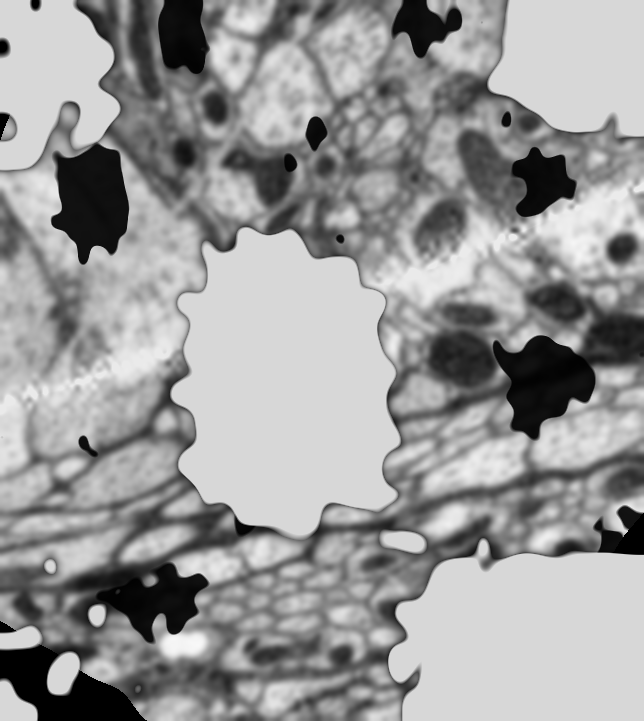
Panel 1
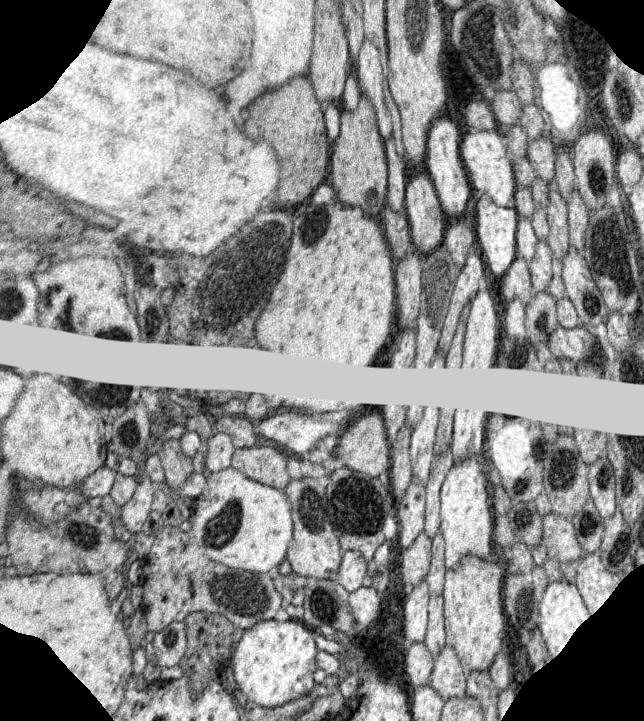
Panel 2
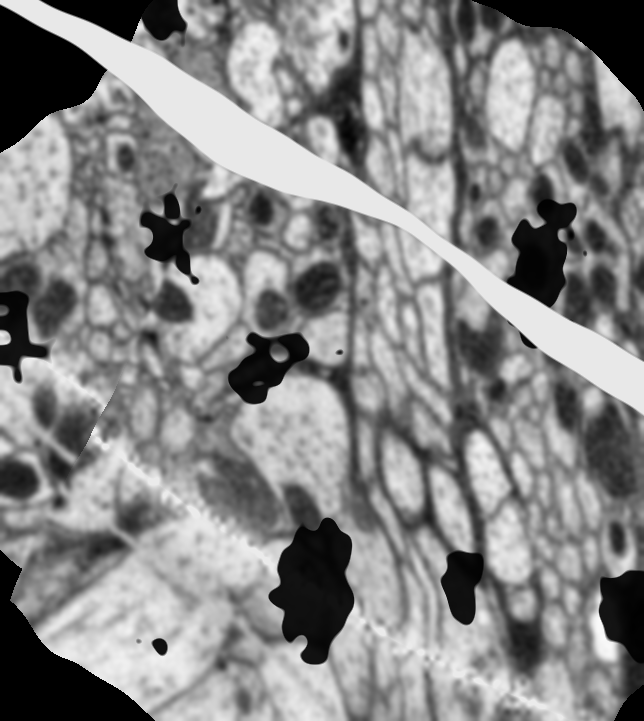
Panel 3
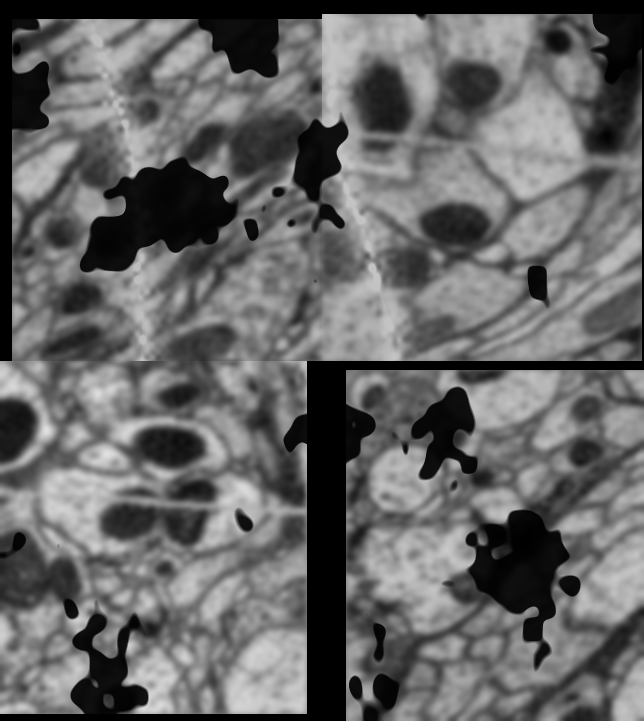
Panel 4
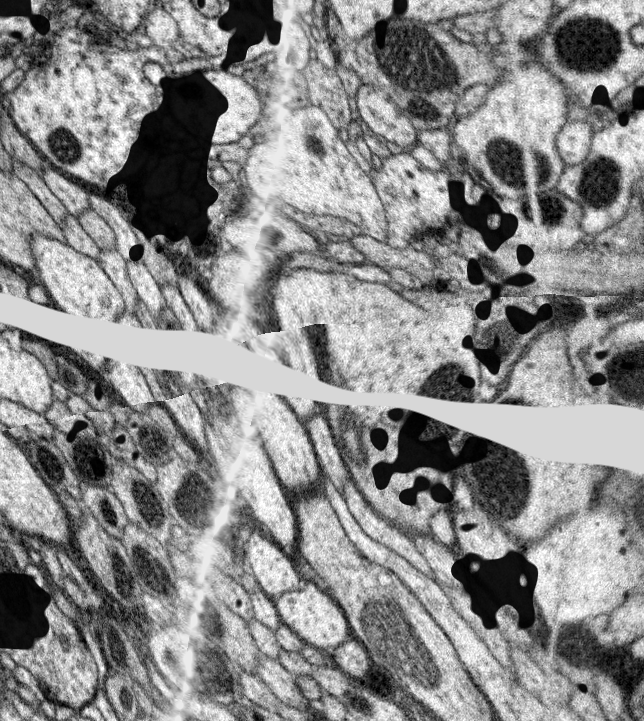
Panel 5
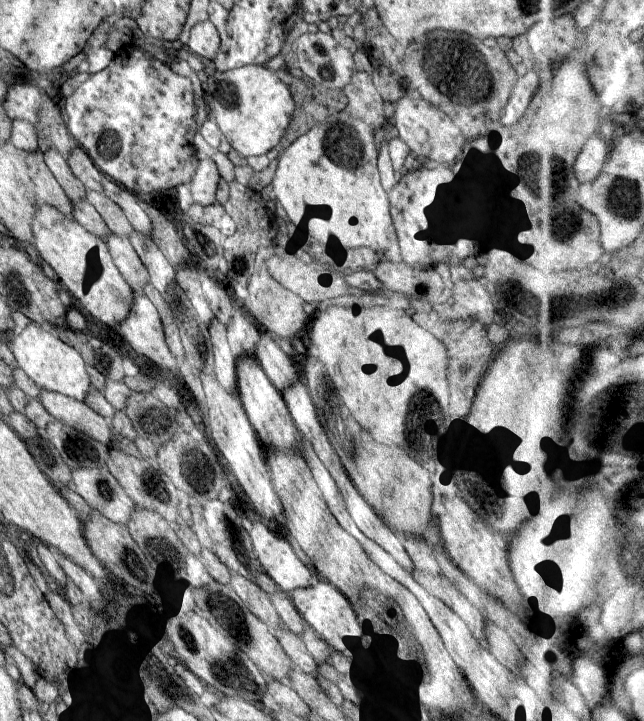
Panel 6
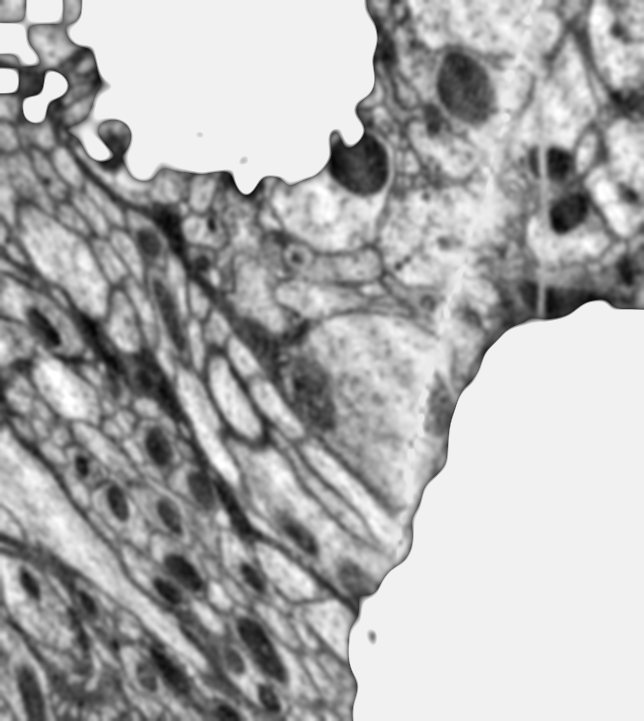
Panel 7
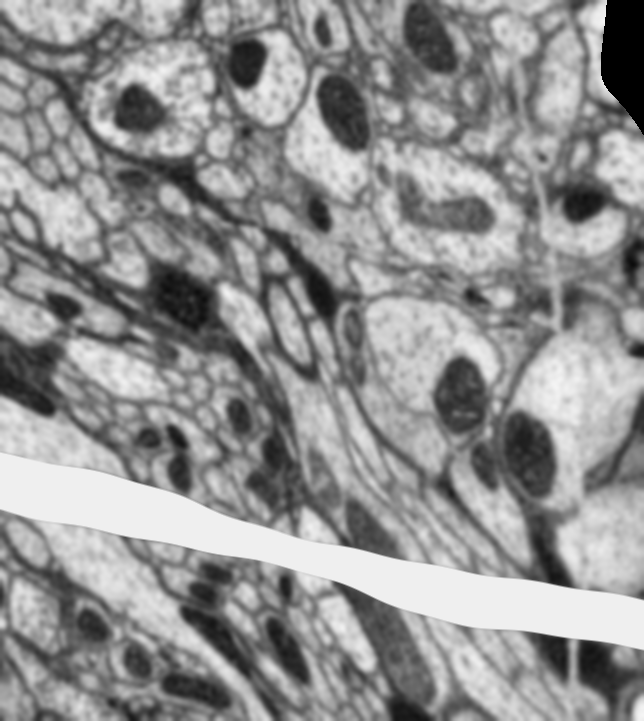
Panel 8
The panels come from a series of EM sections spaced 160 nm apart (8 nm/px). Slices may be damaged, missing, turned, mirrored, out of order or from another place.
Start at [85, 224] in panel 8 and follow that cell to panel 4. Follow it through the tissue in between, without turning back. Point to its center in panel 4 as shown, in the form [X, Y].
[627, 577]

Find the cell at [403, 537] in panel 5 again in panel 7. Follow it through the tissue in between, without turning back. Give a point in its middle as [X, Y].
[380, 518]

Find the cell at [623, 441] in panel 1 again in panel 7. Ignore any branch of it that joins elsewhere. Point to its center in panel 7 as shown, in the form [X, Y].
[0, 180]

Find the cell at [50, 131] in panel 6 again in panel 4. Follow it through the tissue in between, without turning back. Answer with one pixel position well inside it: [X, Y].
[481, 623]

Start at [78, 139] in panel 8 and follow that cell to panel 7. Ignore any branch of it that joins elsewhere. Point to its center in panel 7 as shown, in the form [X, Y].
[113, 210]

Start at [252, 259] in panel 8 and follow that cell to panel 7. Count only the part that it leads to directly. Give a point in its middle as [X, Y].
[199, 355]

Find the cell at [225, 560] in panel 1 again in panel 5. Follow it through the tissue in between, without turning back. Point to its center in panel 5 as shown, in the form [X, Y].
[312, 614]

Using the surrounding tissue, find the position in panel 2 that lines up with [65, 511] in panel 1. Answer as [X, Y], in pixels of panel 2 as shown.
[366, 81]

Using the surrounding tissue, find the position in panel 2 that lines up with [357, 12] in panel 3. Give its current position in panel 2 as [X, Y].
[411, 715]

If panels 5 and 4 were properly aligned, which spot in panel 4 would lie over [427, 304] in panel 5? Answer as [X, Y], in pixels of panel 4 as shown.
[252, 622]

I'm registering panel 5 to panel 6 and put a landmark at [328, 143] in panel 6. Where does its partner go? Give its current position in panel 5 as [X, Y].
[300, 120]

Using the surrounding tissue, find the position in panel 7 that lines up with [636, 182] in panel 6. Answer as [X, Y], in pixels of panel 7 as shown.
[631, 174]

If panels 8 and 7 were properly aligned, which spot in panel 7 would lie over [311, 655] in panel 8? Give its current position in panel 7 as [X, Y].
[312, 676]

